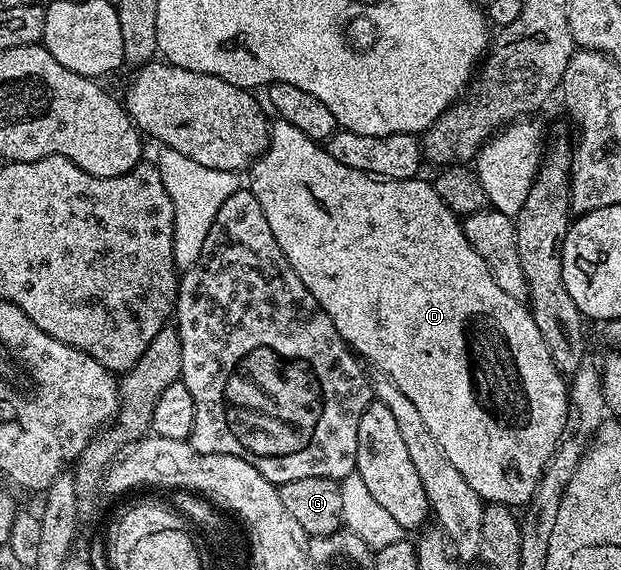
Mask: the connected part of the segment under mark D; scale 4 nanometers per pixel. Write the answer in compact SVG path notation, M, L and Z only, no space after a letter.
M281 119L271 124L266 152L261 153L250 166L248 176L249 191L256 195L256 203L260 203L260 208L264 210L264 219L268 219L272 235L276 235L276 243L280 243L280 251L284 251L288 263L292 263L296 275L300 275L304 287L312 291L316 303L320 303L328 319L332 319L342 340L363 362L371 361L381 376L396 383L396 387L400 387L400 391L404 391L404 395L416 403L420 419L424 419L428 431L432 431L432 439L440 443L440 451L448 455L448 463L452 463L452 467L456 467L456 471L468 479L468 487L472 487L472 491L476 491L483 502L511 507L525 506L540 483L548 459L566 434L571 410L568 381L550 357L548 343L544 343L544 335L540 335L540 327L536 327L529 308L523 302L512 299L512 295L506 294L496 284L496 279L492 279L488 263L484 263L484 259L476 255L476 247L468 243L459 215L445 205L435 186L429 180L422 181L418 177L409 177L406 181L388 181L352 167L344 167L340 159L332 159L329 148Z

